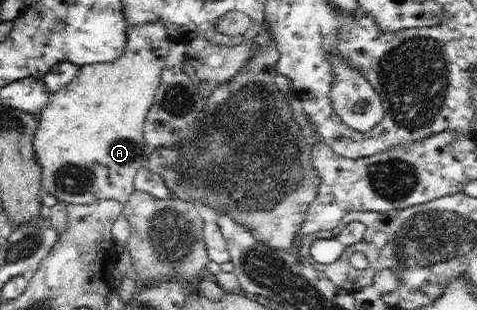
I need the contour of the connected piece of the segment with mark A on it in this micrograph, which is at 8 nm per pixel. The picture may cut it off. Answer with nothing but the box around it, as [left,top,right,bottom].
[33,22,173,205]

